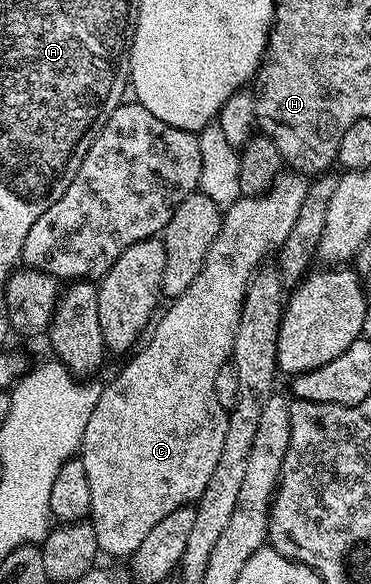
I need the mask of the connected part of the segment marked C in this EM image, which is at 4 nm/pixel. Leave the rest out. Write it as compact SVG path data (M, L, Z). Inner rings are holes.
M288 169L277 175L263 193L245 195L238 202L231 204L223 212L218 237L214 237L214 245L210 245L210 253L206 253L202 273L198 273L198 277L194 277L194 281L190 284L190 289L186 289L186 293L182 293L167 304L169 307L165 309L164 316L162 316L162 311L159 318L155 320L154 330L147 336L148 344L144 348L141 346L131 356L133 359L108 384L106 382L103 384L98 397L98 405L94 405L94 413L90 413L90 421L86 421L82 458L86 465L86 477L90 480L90 522L94 529L94 537L98 537L98 545L105 556L107 554L132 556L138 549L138 545L142 545L142 541L146 541L150 529L154 529L154 525L158 525L158 521L162 521L162 517L174 513L174 509L179 507L195 504L206 489L206 481L210 481L210 473L214 473L214 464L218 462L218 456L222 453L222 444L226 438L226 425L228 424L228 412L222 409L222 405L218 405L218 396L214 393L214 377L218 377L218 369L222 369L222 365L232 358L234 333L238 333L238 317L242 317L242 301L246 297L248 283L252 280L255 271L267 260L264 258L268 254L271 256L273 253L279 252L286 237L290 237L290 229L294 229L294 225L298 221L298 213L302 213L302 201L306 201L309 182L309 176L302 175L295 169Z

